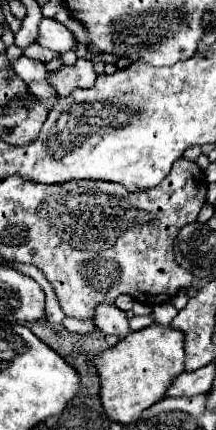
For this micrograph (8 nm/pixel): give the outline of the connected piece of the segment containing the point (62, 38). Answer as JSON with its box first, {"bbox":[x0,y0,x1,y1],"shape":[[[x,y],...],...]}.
{"bbox":[37,18,79,52],"shape":[[[43,18],[41,20],[37,42],[41,46],[49,48],[49,50],[55,50],[55,52],[69,52],[69,50],[75,50],[79,46],[73,32],[67,26],[63,26],[61,22],[53,20],[53,18]]]}

